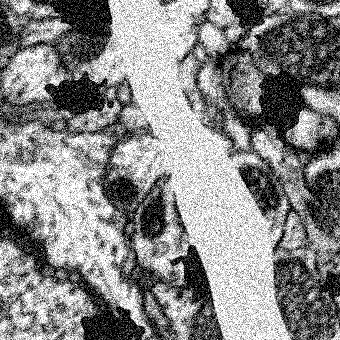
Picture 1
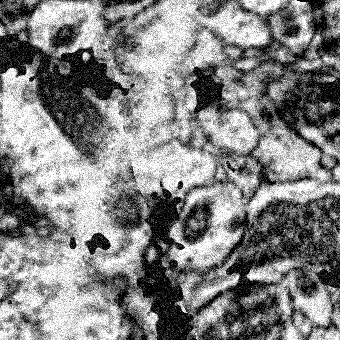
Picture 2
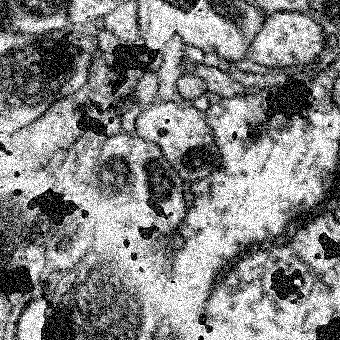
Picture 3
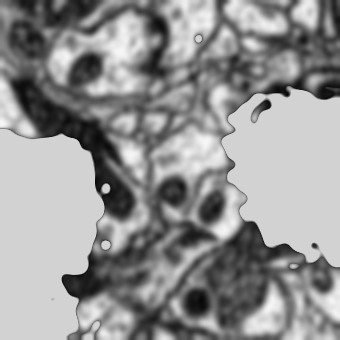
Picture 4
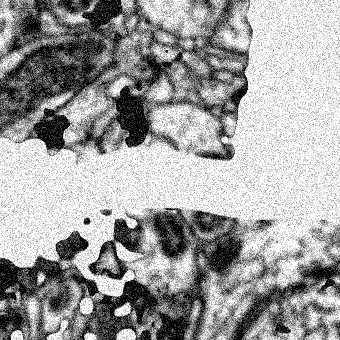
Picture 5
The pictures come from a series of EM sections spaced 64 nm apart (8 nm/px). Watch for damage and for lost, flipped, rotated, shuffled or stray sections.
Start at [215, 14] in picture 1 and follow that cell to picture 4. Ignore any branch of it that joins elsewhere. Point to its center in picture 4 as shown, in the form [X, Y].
[224, 45]

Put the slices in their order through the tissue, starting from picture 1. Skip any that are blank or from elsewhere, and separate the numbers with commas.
1, 3, 5, 2, 4

